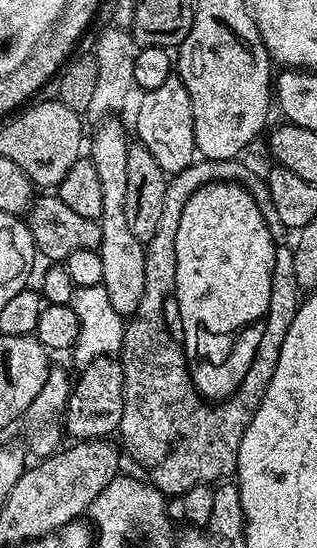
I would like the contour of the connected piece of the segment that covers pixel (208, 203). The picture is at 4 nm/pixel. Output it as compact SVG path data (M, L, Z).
M213 182L204 184L189 198L178 222L174 299L182 316L182 347L194 361L190 368L193 386L202 397L212 402L223 401L239 387L262 342L264 326L261 321L272 306L272 275L276 273L278 247L264 220L267 220L265 213L260 211L256 199L243 183Z

